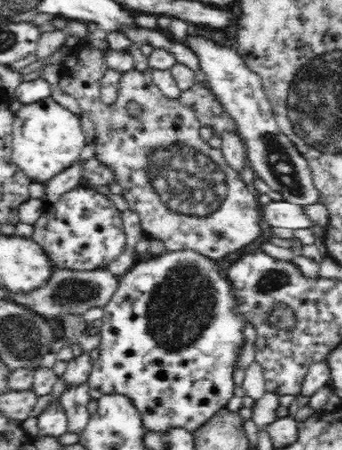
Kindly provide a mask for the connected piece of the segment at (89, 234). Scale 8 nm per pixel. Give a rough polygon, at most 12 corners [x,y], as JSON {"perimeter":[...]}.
{"perimeter":[[83,185],[46,204],[30,238],[52,266],[108,269],[126,233]]}

